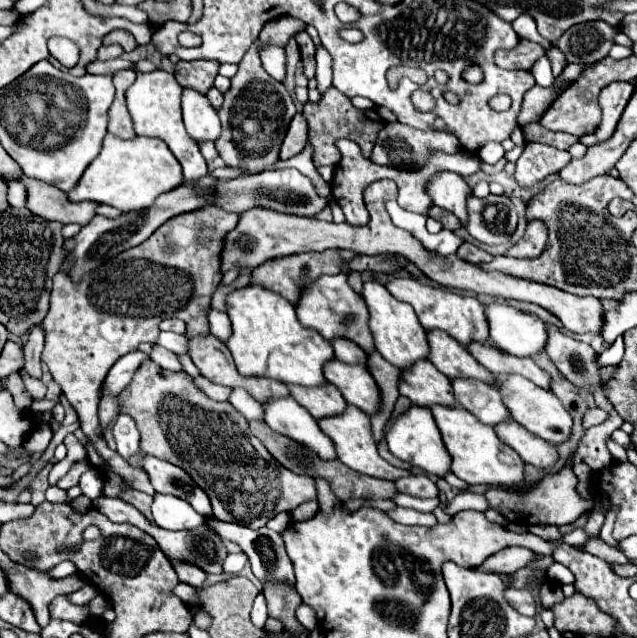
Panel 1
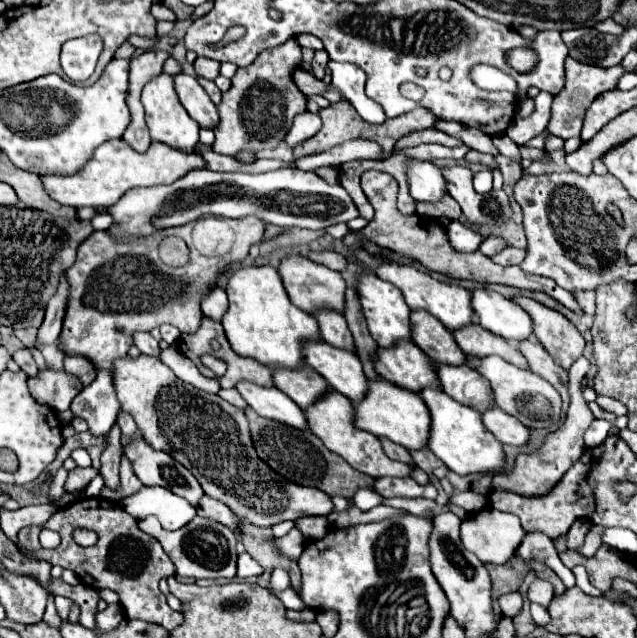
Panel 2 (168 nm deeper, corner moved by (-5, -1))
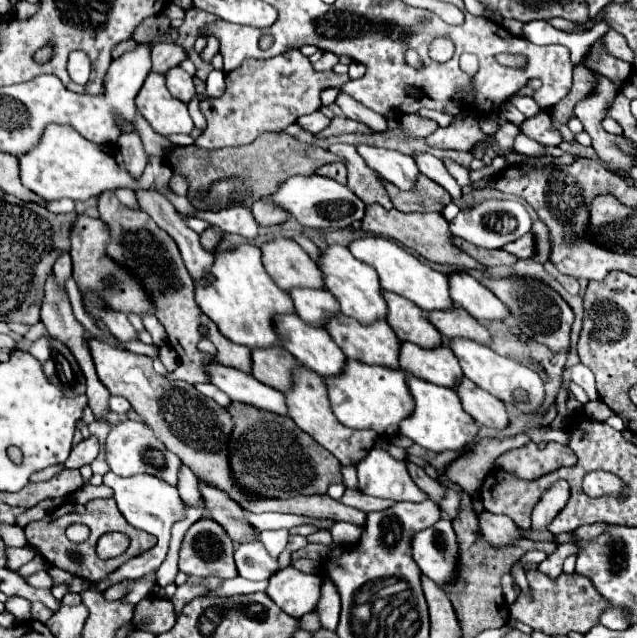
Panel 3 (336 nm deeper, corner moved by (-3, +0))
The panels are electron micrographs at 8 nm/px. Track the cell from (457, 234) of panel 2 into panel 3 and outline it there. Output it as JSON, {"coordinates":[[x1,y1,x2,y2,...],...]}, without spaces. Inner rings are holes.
{"coordinates":[[486,199,474,207,468,207,464,211,460,211,452,221,450,221,450,231,454,237,460,237,476,247,484,247,484,249,502,249,502,245,516,241,518,237,526,235,532,227,530,215,526,211,526,207,512,199]]}

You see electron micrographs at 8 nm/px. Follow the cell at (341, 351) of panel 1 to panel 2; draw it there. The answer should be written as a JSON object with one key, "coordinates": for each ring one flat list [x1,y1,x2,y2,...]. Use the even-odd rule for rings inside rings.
{"coordinates":[[320,310,320,314,316,314,316,320,320,324,320,332,322,332,324,342,328,342,336,348,348,350,348,352,356,350,354,338,352,338,342,314,338,314,334,310]]}

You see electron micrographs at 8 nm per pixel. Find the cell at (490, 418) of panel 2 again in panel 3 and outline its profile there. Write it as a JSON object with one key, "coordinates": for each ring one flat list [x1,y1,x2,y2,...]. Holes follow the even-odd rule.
{"coordinates":[[462,377,452,391,456,391,456,395,462,401,464,411,478,423,484,427,494,427,494,429,504,429,508,423,508,413,502,401,494,399,494,395,486,393,484,389,478,389,478,385,474,385,468,377]]}

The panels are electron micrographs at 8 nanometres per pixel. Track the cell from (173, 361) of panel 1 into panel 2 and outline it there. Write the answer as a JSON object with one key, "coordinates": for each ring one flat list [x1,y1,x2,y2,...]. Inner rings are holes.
{"coordinates":[[136,332,134,334,134,342,136,342,136,346,140,348,142,354,148,354,148,356,156,356,158,358,160,352,162,352,158,340,154,340,152,334,148,334,148,332]]}

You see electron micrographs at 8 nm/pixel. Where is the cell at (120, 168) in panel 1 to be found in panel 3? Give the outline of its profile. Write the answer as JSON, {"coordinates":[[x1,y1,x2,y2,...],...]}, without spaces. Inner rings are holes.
{"coordinates":[[50,123,46,125,40,141,36,147,32,147,28,153,18,155,18,163,20,163,20,181,26,189,34,191,36,195,44,197,44,199,72,199,72,201,86,201,90,197,98,197,104,191,112,191,116,187,130,187,130,189,150,189,152,187,152,179,150,179,150,169,144,171,144,175,140,177,140,181,134,181,134,177,124,169,122,161,118,157,112,157,110,153,104,151,102,145,90,143,86,141,76,129,72,129,70,125,56,125]]}

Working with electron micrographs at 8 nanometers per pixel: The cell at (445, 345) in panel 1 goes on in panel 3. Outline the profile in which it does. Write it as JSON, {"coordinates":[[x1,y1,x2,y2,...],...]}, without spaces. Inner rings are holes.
{"coordinates":[[382,291,382,297,388,305,386,323,394,329,400,341,410,341,426,349,440,345,440,333,426,319,426,313,422,309,418,309,412,301,406,301,404,297,398,297,390,291]]}

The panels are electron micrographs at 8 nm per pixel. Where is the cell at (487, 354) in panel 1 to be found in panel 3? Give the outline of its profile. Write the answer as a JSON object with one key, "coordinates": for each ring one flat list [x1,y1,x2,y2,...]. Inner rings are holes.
{"coordinates":[[452,305,446,311,430,311,428,321,448,339,464,337,464,339,472,339,484,345,490,343,488,329,480,321,476,321,470,313,466,313,462,307]]}

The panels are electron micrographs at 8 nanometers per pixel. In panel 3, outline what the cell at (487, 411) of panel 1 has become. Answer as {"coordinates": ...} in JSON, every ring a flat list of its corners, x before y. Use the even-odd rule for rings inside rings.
{"coordinates":[[402,343,400,369,442,387,452,387,462,377,458,359,448,347,424,349,414,343]]}

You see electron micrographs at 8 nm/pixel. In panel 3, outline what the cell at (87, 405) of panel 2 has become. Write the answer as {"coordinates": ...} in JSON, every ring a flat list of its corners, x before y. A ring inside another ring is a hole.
{"coordinates":[[96,437,84,439,72,449,70,457,64,463,64,469,80,469,84,465,90,465,96,459,96,455,98,455,98,439]]}

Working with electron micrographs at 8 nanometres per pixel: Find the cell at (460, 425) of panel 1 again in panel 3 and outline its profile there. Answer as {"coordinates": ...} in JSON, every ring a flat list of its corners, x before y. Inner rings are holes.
{"coordinates":[[408,377,408,389,414,397,414,411,410,417,402,419,402,423,398,425,398,431,406,437,410,437,414,443,434,451,434,453,440,453,440,451,460,451,464,449,466,445,472,445,474,443,474,437,476,437,476,431,478,431,478,425,476,421,462,409,460,405,460,399,458,395,448,389,448,387,440,387,440,385,434,385,434,383,428,383,424,379,418,379,418,377]]}

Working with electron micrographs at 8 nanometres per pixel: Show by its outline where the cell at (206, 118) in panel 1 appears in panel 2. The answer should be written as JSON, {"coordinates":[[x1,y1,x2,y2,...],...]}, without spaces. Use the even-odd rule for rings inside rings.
{"coordinates":[[176,74,174,84,176,84,178,98,180,98,182,106,186,108,186,112,190,114,190,118,194,118,200,128,214,128,216,120,220,120,220,116,218,116,216,104,204,92,204,88,198,84,198,80,192,76,186,76,186,74]]}

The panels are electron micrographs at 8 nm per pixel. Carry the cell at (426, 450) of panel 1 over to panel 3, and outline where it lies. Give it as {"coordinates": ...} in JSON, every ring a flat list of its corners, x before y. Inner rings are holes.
{"coordinates":[[348,359,342,373,324,379,324,383,330,407,342,425,354,429,374,429,380,437,396,435,398,423,414,409,402,369,382,369,382,365,362,365,360,361]]}

